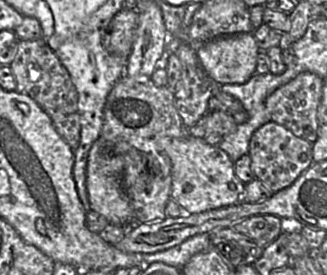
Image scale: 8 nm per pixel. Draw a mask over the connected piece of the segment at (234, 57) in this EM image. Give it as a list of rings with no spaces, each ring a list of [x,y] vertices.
[[[239,33],[204,43],[197,55],[204,70],[218,84],[245,84],[256,74],[260,52],[252,33]]]

